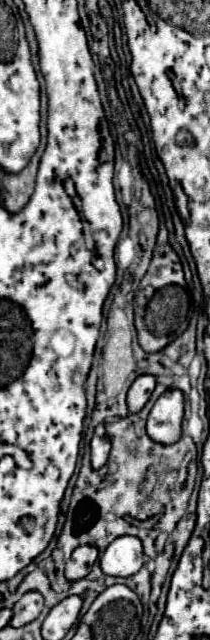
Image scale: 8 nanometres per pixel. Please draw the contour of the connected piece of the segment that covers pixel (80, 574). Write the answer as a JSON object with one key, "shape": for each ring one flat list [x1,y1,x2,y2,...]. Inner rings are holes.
{"shape":[[81,545,81,547,77,547,73,551,73,555,71,555,71,559,65,565,65,577,69,581,83,579,91,571,97,555,99,555,99,551,97,551,95,545]]}

